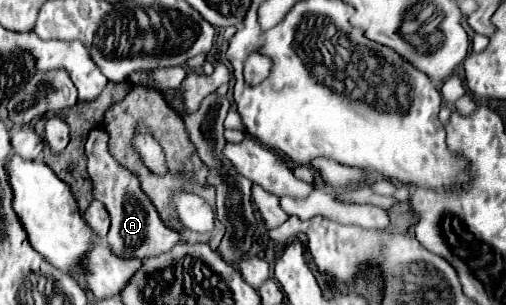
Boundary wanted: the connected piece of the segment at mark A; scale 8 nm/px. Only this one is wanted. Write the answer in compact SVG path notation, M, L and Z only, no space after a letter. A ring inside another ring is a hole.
M103 127L91 129L85 143L85 155L87 155L87 173L93 179L93 197L99 199L111 215L111 229L107 233L107 243L117 257L139 257L139 259L157 257L165 251L171 251L177 243L181 243L181 235L169 229L161 221L151 199L141 189L139 177L113 159L113 155L109 153L109 135Z

